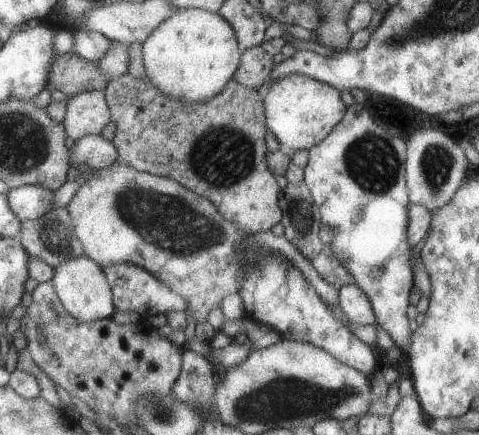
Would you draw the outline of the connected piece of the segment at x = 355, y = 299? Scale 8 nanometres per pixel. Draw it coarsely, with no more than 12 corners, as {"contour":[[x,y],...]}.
{"contour":[[355,283],[339,288],[353,324],[377,323],[368,295]]}

